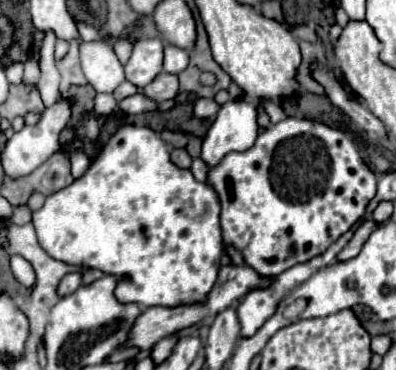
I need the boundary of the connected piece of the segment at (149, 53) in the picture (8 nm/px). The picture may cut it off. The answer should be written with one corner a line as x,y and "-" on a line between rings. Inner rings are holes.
142,38
134,42
132,56
128,64
124,66
126,78
138,86
144,88
150,84
160,72
162,72
162,42
158,38

